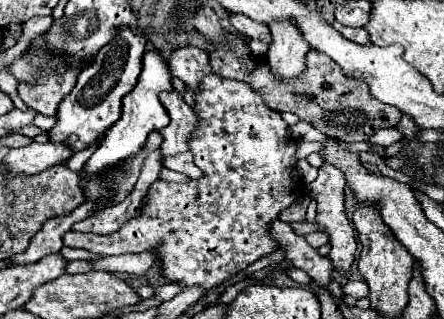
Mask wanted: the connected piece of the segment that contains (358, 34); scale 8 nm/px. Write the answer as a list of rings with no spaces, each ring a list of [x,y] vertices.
[[[332,21],[330,25],[332,25],[334,29],[338,29],[338,33],[342,33],[342,37],[346,37],[346,39],[350,39],[350,41],[354,41],[354,43],[360,43],[360,45],[370,45],[370,43],[372,43],[372,41],[368,39],[368,35],[366,35],[364,29],[344,27],[344,25],[340,25],[338,21]]]

